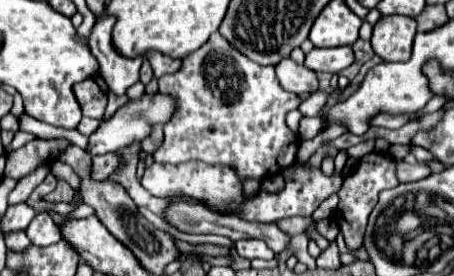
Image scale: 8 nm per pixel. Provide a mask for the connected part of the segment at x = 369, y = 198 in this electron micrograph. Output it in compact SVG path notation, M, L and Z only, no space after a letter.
M373 151L365 157L361 157L359 163L355 165L355 169L345 177L343 189L339 191L339 205L335 211L335 221L337 221L337 225L345 237L349 251L357 251L363 247L363 235L365 235L367 219L379 201L379 193L383 189L393 189L395 185L399 185L399 179L395 177L395 165L397 163L399 163L399 159L395 159L393 155L383 153L383 151Z

